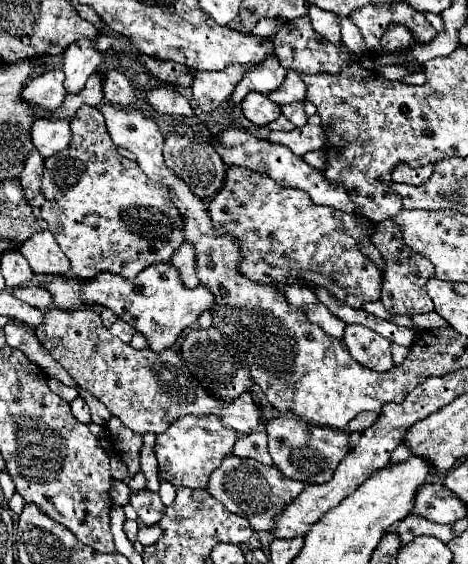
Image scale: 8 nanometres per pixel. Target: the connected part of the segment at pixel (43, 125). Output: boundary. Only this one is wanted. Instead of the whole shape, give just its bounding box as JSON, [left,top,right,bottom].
[31,118,71,158]

